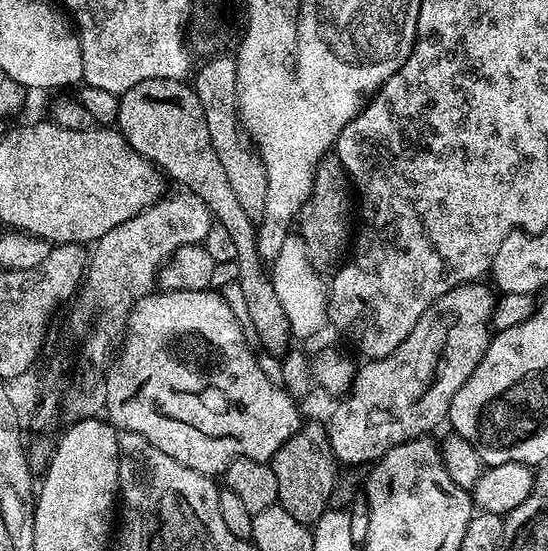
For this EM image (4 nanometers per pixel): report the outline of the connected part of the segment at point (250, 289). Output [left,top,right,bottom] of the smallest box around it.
[115,79,291,354]

